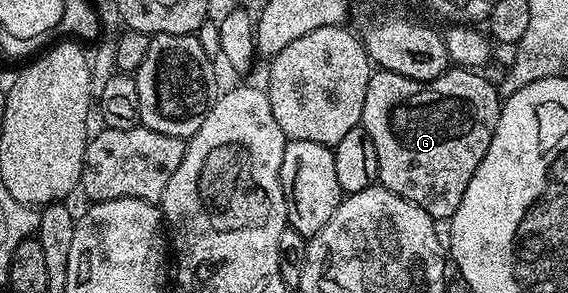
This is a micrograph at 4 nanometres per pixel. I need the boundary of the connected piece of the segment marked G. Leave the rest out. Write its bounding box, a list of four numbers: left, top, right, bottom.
[361,66,501,222]

